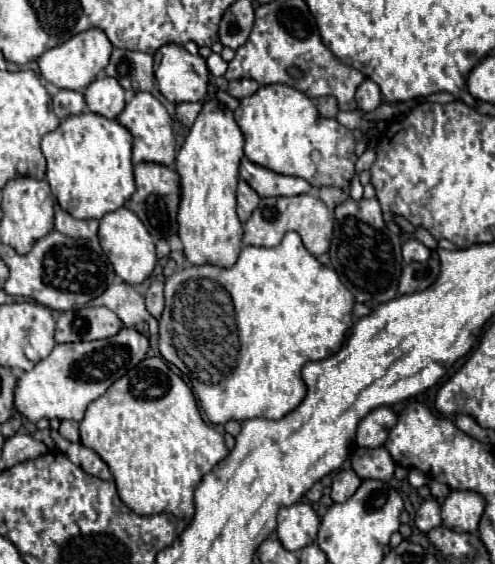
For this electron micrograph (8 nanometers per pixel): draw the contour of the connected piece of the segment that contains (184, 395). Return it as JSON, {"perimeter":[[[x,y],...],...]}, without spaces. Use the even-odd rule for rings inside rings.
{"perimeter":[[[162,356],[144,358],[140,366],[128,370],[128,374],[116,380],[98,400],[88,406],[79,430],[81,443],[96,450],[98,456],[108,464],[120,500],[136,514],[170,512],[176,516],[192,518],[192,498],[196,486],[200,484],[204,474],[208,474],[228,454],[224,436],[202,420],[192,390],[178,374],[168,368]]]}

